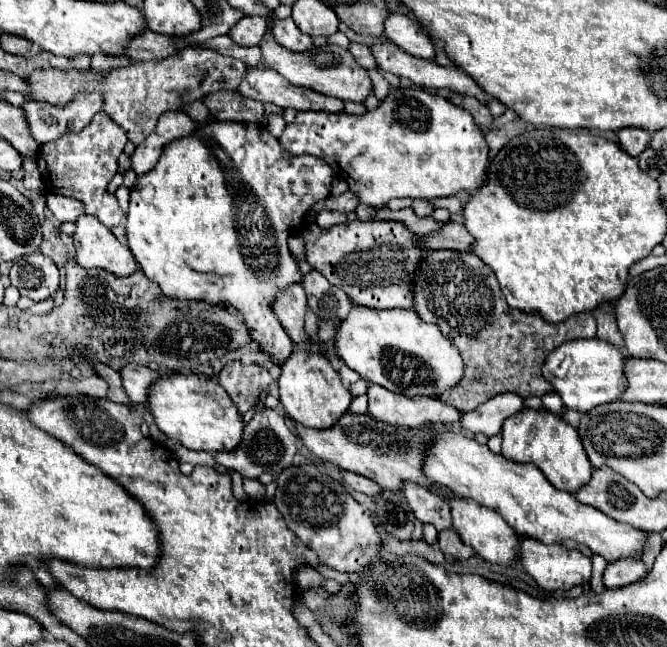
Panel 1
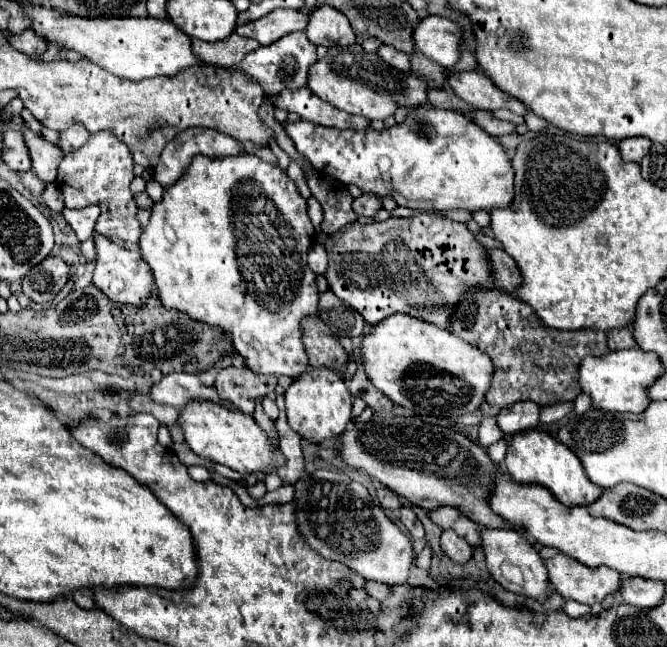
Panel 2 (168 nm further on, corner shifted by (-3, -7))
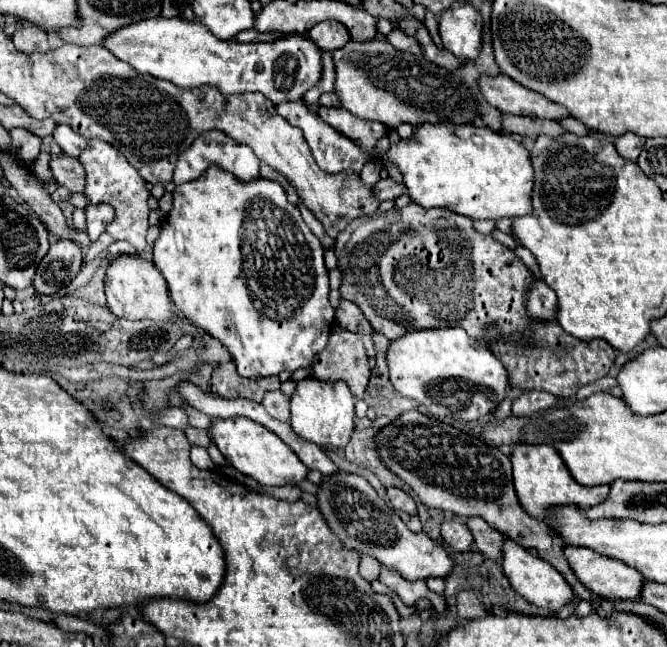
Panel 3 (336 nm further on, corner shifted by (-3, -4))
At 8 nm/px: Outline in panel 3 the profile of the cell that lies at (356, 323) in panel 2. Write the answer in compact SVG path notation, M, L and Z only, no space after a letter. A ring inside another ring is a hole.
M341 300L339 308L337 308L337 318L339 318L339 324L355 334L371 334L373 328L371 324L367 322L365 314L349 300Z

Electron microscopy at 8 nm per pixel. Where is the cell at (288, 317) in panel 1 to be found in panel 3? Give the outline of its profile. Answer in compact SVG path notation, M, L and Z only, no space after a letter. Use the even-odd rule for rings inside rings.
M335 326L329 336L327 348L315 358L313 374L323 382L343 380L351 388L353 396L363 400L367 382L371 378L365 346L357 334Z

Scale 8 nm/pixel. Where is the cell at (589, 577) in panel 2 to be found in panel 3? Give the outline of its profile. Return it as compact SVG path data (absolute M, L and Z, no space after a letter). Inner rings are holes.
M567 548L565 556L575 572L575 576L597 596L601 598L609 598L609 600L637 600L641 596L643 590L643 574L639 574L639 570L619 562L619 560L611 560L605 558L603 554L595 554L595 550L587 550L587 548Z

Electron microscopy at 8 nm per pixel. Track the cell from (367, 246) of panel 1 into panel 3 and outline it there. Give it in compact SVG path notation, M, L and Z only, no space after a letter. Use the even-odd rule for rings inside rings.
M409 202L405 208L391 208L389 212L377 210L375 214L353 220L335 244L337 264L343 272L343 286L355 284L357 294L343 294L353 300L371 322L373 330L389 340L401 338L411 330L429 328L463 328L469 336L481 342L509 334L527 334L531 318L523 306L523 290L531 286L531 272L515 256L513 250L485 236L473 228L473 220L443 208L423 208ZM485 328L491 332L485 334Z

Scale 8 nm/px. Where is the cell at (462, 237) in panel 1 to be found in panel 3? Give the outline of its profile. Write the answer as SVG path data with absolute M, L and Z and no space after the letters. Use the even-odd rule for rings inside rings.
M535 280L527 298L529 316L539 322L555 320L555 292L541 280Z

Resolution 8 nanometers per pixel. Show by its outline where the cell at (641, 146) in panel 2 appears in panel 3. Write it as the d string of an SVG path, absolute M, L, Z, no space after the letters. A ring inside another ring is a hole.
M623 134L623 136L615 138L615 148L617 148L619 156L623 156L625 160L631 160L631 162L635 162L639 158L643 144L645 144L645 140L637 134Z

